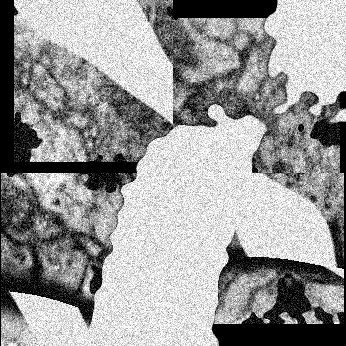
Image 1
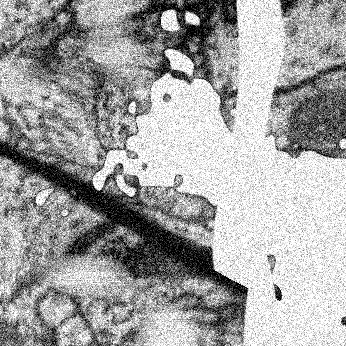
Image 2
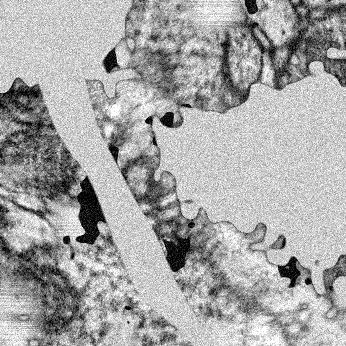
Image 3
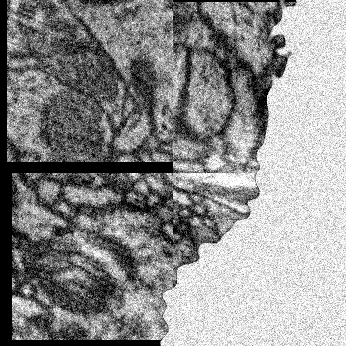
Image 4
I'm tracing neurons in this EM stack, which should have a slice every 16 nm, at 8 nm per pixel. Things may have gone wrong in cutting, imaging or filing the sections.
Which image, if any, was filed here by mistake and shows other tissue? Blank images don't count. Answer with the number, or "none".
2

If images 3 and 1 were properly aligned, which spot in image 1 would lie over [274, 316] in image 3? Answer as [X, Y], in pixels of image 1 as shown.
[80, 131]

